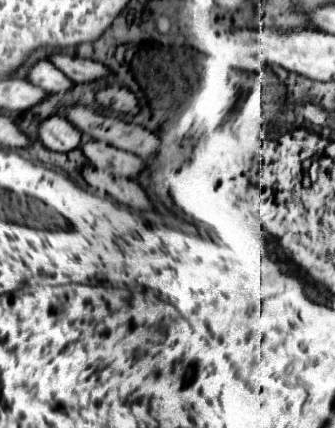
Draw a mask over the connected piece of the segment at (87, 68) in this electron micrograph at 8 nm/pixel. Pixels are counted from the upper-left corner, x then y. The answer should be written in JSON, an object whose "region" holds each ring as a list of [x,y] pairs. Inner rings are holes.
{"region":[[[52,54],[50,62],[62,70],[72,82],[80,84],[80,82],[90,82],[96,80],[100,76],[108,74],[108,68],[102,66],[100,62],[94,60],[86,60],[80,56],[68,56],[68,54]]]}

